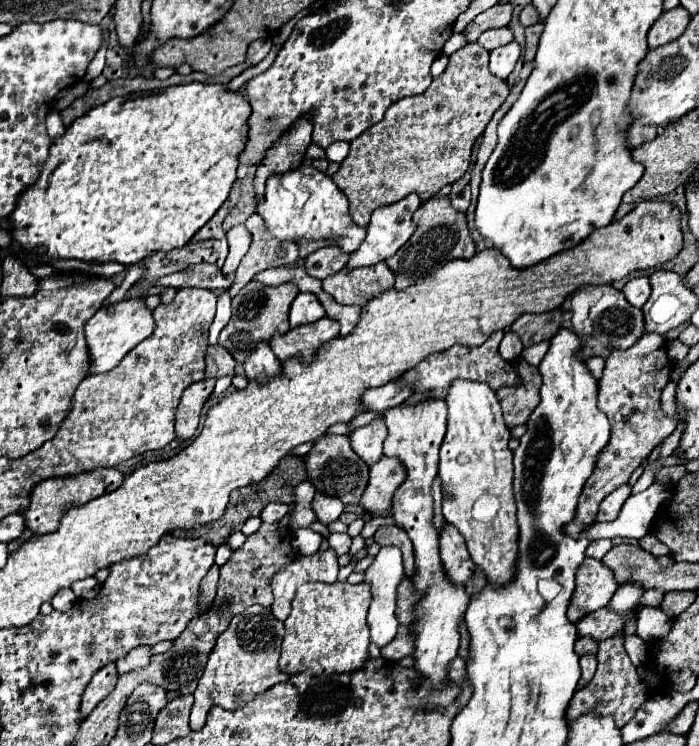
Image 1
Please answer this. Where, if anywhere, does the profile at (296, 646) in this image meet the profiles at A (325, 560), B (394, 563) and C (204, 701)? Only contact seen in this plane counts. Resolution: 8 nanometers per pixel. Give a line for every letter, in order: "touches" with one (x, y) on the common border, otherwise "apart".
A: touches (303, 584)
B: touches (368, 609)
C: touches (281, 650)

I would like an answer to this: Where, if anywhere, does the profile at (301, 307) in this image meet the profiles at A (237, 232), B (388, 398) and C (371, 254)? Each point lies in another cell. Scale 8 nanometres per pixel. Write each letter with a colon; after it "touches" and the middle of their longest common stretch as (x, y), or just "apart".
A: apart
B: apart
C: apart

